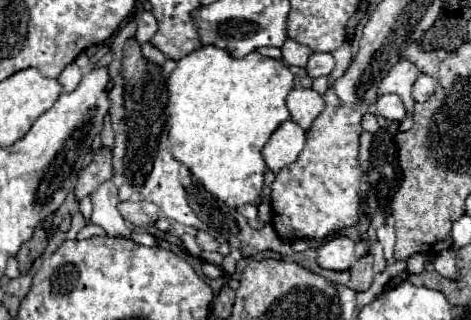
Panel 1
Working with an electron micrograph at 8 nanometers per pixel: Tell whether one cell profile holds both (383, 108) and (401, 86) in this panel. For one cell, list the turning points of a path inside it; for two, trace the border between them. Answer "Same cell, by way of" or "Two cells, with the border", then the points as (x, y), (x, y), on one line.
Two cells, with the border (377, 98), (390, 93), (395, 93), (402, 98), (407, 115), (400, 122)

